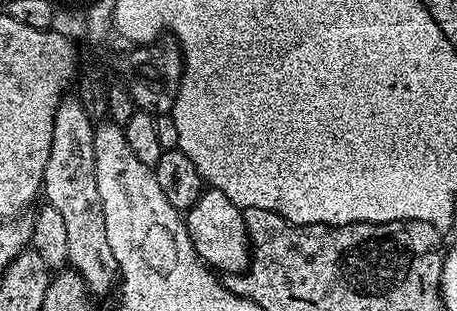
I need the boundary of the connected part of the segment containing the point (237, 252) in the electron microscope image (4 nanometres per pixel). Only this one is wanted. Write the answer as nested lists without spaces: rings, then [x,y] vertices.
[[[203,189],[200,200],[196,200],[196,204],[192,204],[192,208],[185,211],[184,217],[192,248],[196,248],[207,266],[223,275],[238,274],[241,270],[242,273],[249,271],[252,261],[250,234],[246,231],[242,211],[236,204],[232,204],[232,200],[228,200],[228,196],[224,196],[224,192]]]

